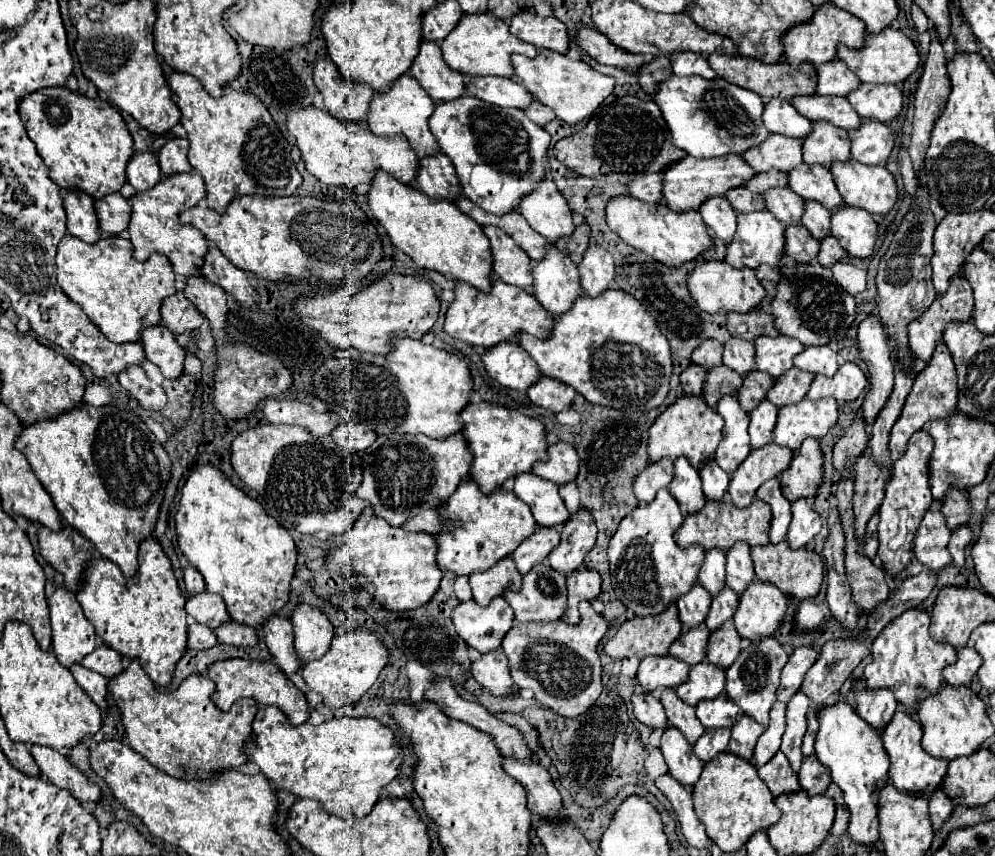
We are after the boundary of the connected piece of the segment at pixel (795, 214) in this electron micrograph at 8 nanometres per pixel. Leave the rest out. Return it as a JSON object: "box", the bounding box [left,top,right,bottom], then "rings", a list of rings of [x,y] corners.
{"box":[763,188,803,226],"rings":[[[771,188],[771,192],[767,192],[767,196],[763,196],[767,200],[767,210],[785,226],[797,226],[801,224],[801,216],[803,216],[803,198],[795,196],[795,192],[791,192],[789,188]]]}

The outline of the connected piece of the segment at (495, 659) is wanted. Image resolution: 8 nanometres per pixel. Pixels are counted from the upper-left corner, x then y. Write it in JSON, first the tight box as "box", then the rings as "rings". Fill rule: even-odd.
{"box":[471,652,517,696],"rings":[[[489,652],[483,654],[479,662],[473,662],[471,666],[473,678],[493,696],[513,696],[517,694],[515,682],[509,674],[507,666],[507,656],[499,652]]]}

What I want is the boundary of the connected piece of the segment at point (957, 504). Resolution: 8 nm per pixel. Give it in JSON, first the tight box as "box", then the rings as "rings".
{"box":[933,490,971,530],"rings":[[[951,490],[951,492],[947,494],[947,498],[945,498],[943,502],[935,502],[933,508],[939,508],[939,510],[943,512],[943,516],[947,518],[947,526],[949,526],[951,530],[969,524],[971,508],[969,508],[967,498],[965,498],[963,492],[959,492],[959,490]]]}

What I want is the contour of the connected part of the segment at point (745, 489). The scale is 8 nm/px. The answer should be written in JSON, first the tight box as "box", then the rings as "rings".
{"box":[729,444,793,508],"rings":[[[767,444],[767,448],[753,450],[747,460],[741,464],[739,472],[735,472],[729,484],[729,498],[737,508],[745,508],[753,502],[757,488],[777,478],[783,470],[787,470],[793,452],[789,448],[779,448],[777,444]]]}

